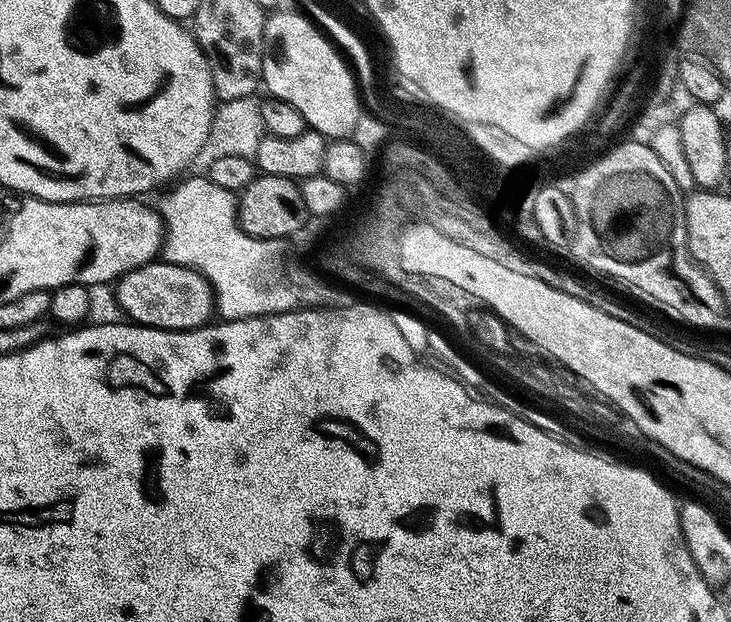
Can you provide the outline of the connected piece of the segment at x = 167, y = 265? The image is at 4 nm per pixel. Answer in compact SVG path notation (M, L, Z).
M155 260L128 271L126 275L117 280L115 288L116 300L129 315L127 317L133 323L141 324L144 327L168 329L171 332L185 332L188 329L205 327L213 319L216 312L215 293L209 281L200 272L194 271L193 268L178 266L176 263L165 260Z

